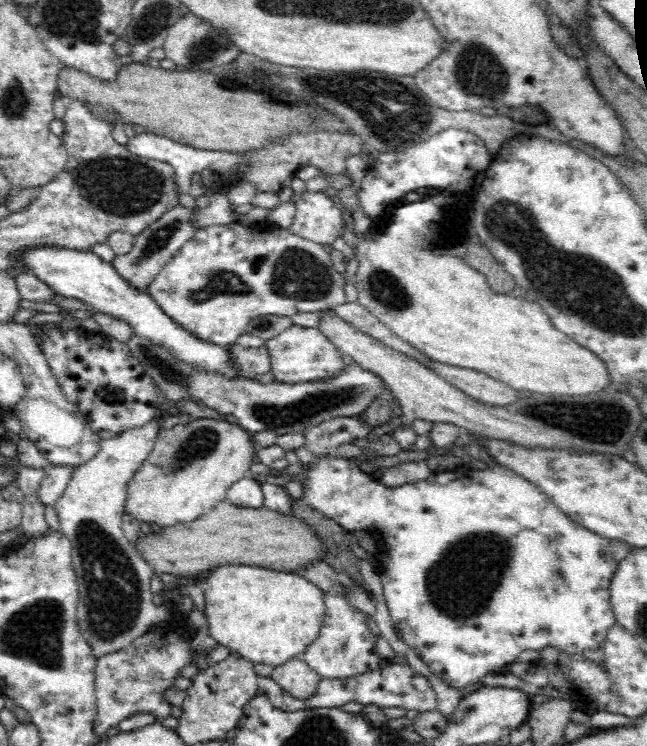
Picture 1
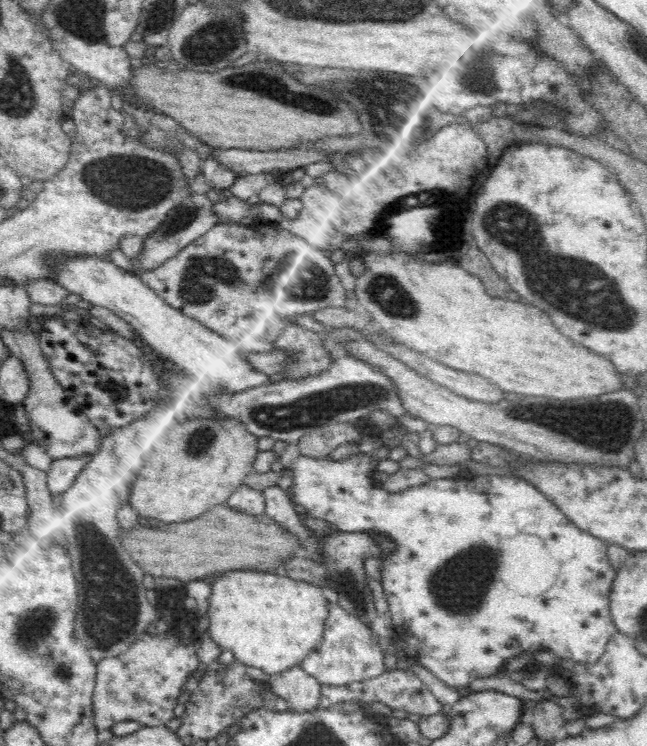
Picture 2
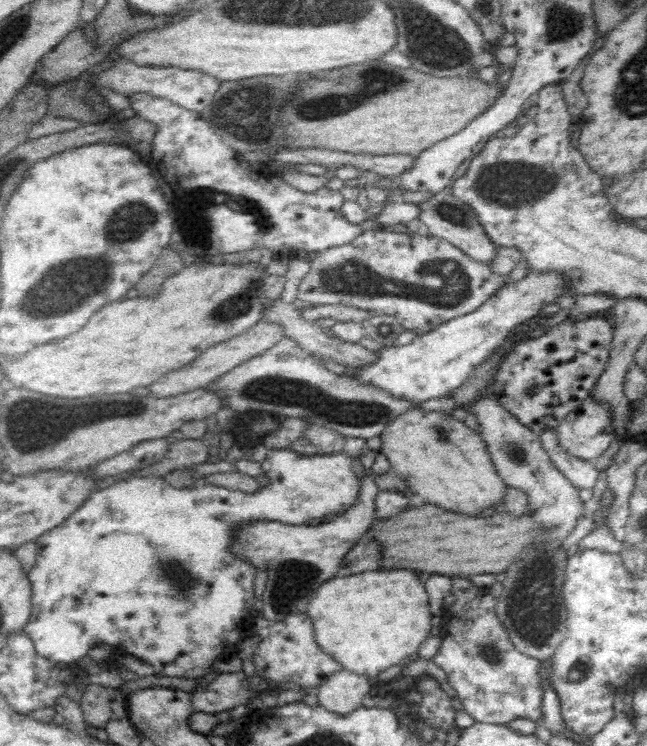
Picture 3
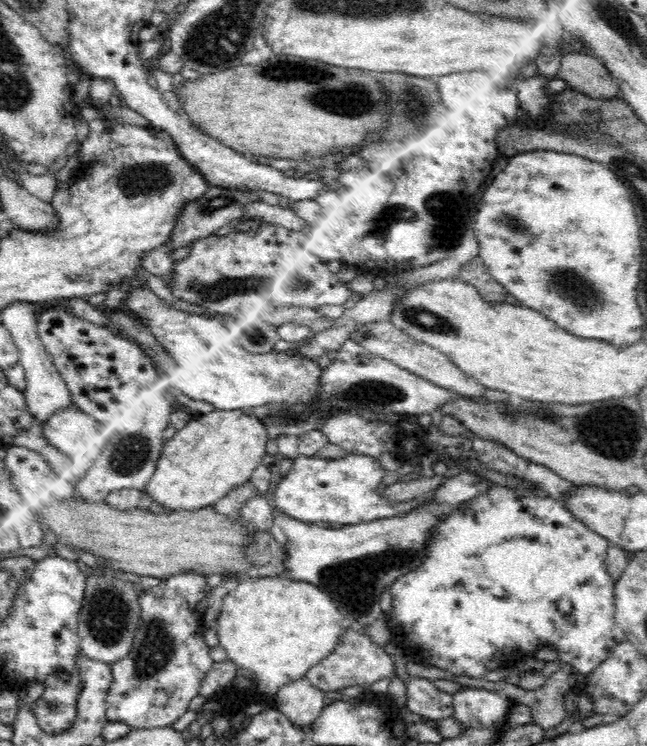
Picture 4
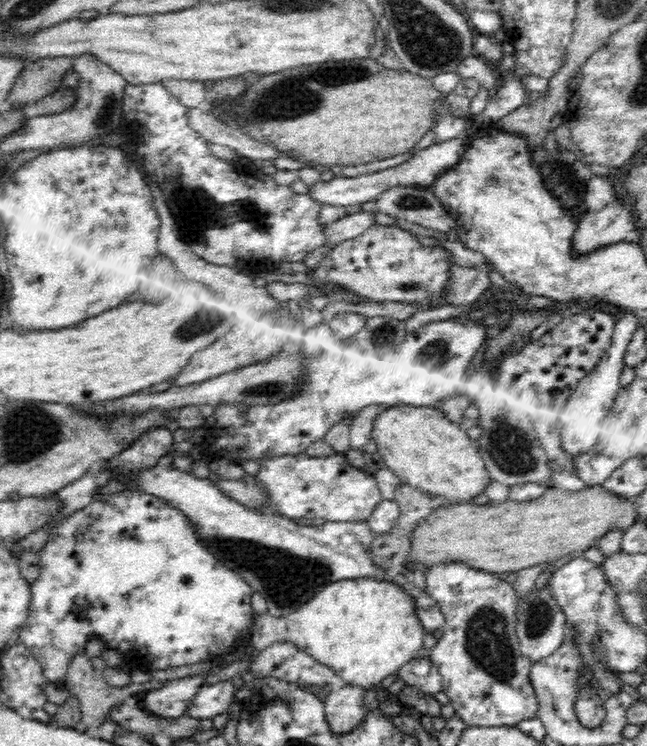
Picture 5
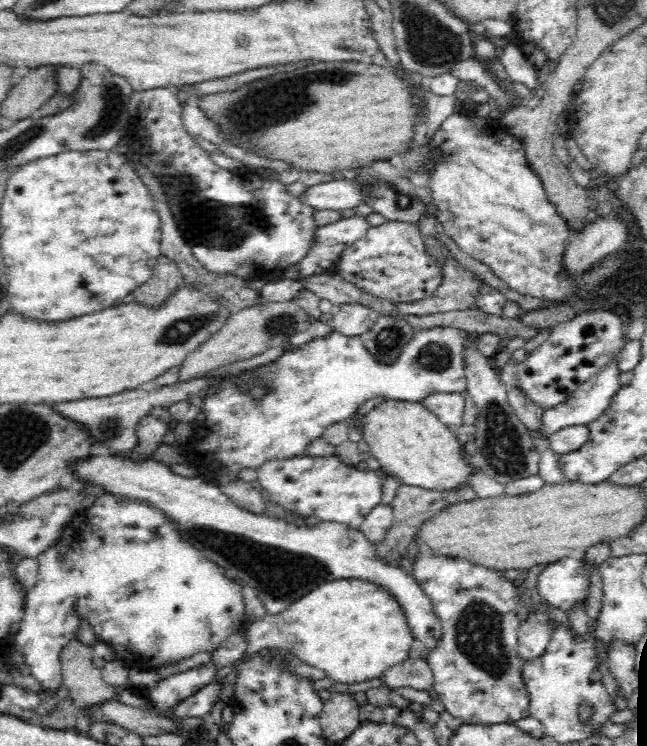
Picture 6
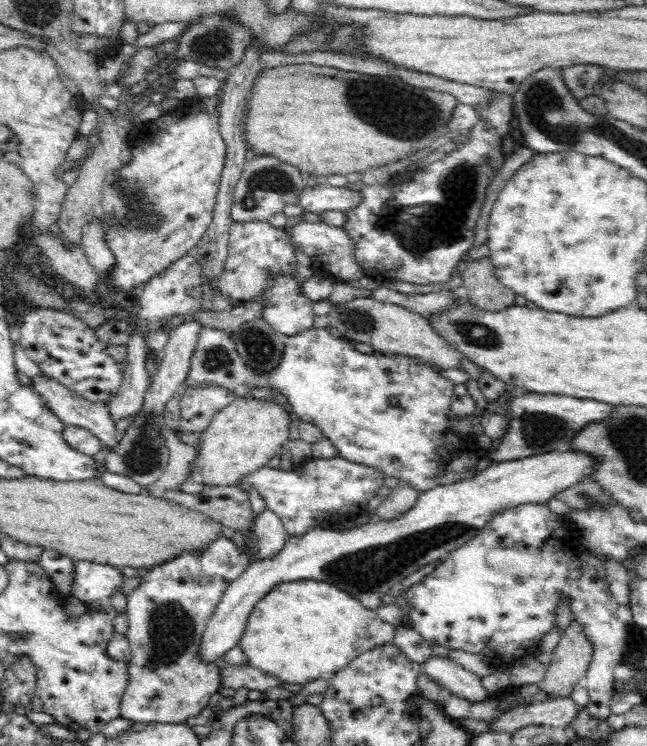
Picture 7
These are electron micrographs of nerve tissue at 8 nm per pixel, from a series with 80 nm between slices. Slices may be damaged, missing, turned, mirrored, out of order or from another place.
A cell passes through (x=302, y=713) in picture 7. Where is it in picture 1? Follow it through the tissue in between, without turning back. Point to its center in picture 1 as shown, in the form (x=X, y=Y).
(x=295, y=678)

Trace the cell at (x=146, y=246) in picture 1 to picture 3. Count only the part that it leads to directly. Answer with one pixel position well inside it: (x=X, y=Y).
(x=447, y=218)

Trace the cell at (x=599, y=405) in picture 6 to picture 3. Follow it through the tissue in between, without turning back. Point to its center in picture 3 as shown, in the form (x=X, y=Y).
(x=633, y=319)

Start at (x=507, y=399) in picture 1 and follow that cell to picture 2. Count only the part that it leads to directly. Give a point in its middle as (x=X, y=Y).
(x=475, y=388)

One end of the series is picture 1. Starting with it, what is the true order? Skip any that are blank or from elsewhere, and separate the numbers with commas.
1, 2, 3, 4, 5, 6, 7

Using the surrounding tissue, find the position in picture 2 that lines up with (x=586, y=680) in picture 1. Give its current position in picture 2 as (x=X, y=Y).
(x=583, y=683)

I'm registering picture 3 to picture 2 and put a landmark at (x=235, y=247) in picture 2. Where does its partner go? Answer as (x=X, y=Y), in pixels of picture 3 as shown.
(x=414, y=250)

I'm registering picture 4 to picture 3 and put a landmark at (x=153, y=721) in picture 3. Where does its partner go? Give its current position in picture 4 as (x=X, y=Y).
(x=488, y=725)

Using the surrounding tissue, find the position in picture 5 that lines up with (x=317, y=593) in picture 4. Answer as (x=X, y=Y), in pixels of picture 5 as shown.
(x=328, y=591)

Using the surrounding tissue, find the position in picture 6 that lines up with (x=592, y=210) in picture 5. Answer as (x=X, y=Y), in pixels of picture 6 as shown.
(x=596, y=212)

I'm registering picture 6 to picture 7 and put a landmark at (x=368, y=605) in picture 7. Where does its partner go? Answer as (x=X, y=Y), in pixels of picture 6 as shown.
(x=278, y=605)

